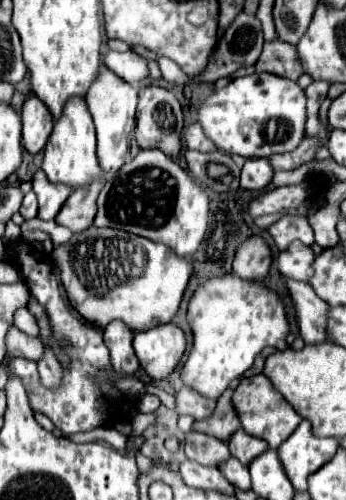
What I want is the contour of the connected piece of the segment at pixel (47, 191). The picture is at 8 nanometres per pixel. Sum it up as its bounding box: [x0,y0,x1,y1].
[33,170,71,220]

